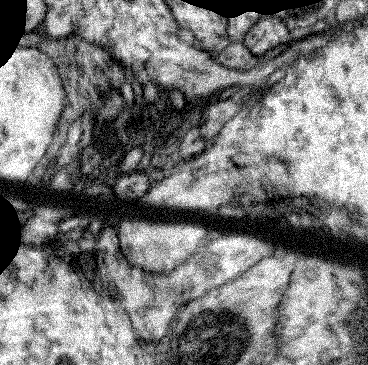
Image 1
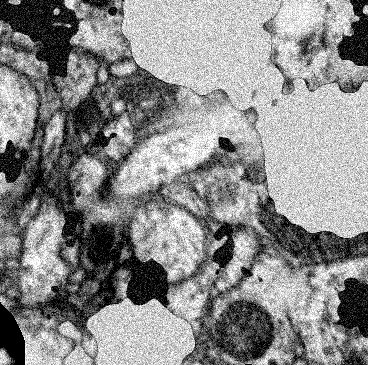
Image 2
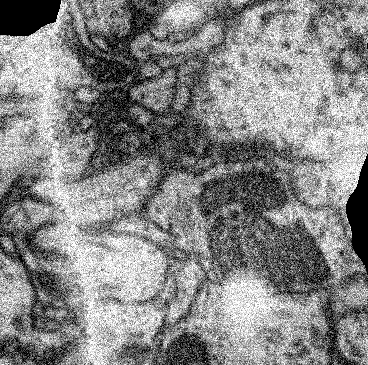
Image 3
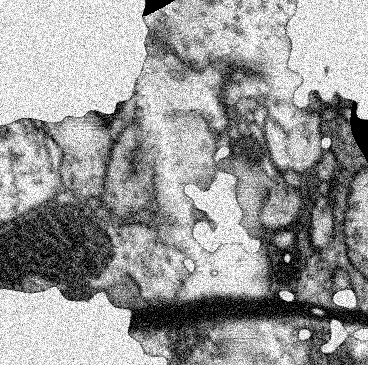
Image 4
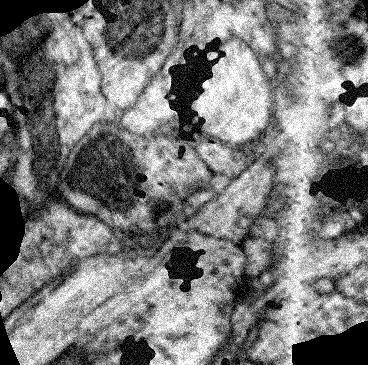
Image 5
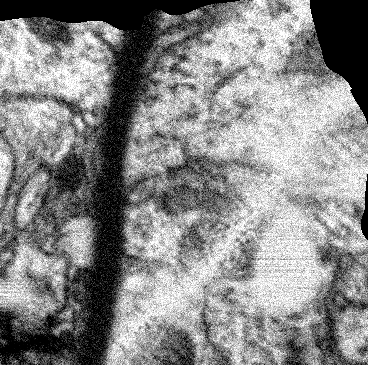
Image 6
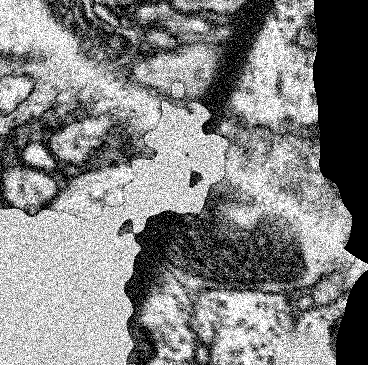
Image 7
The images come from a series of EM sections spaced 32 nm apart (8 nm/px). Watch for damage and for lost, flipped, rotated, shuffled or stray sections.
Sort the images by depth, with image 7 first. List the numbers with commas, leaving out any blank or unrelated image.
7, 3, 4, 2, 6, 1, 5

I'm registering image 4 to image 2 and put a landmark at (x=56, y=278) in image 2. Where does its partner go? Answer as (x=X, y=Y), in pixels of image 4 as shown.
(x=280, y=107)

